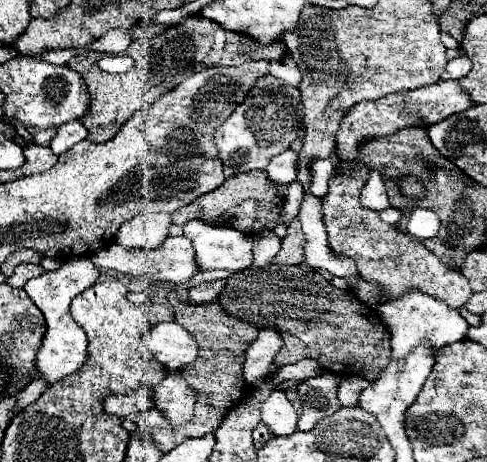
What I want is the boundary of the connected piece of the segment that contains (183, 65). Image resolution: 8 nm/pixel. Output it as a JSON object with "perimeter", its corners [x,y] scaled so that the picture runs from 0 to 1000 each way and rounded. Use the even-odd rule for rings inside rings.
{"perimeter":[[[392,37],[380,50],[343,63],[339,71],[314,80],[314,84],[281,84],[265,97],[257,119],[273,123],[273,145],[253,162],[224,162],[203,149],[199,132],[207,123],[203,110],[166,110],[154,119],[138,145],[158,154],[170,175],[179,180],[187,227],[183,240],[162,258],[179,279],[179,301],[216,310],[240,292],[248,271],[294,232],[294,223],[318,223],[335,201],[359,193],[376,171],[384,171],[392,158],[405,158],[413,149],[429,145],[458,145],[458,141],[495,141],[503,132],[532,132],[532,128],[577,128],[585,119],[585,97],[577,89],[561,97],[528,97],[520,84],[462,67],[441,45],[429,45],[421,37]]]}

